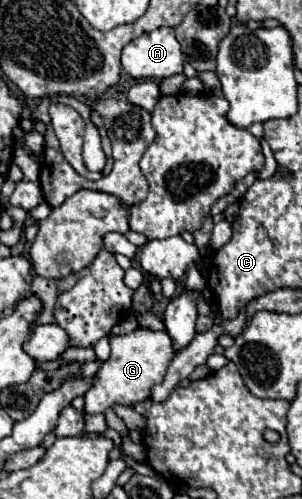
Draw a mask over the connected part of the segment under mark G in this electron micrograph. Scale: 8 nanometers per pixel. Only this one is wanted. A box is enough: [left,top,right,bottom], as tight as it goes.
[85,327,175,413]

